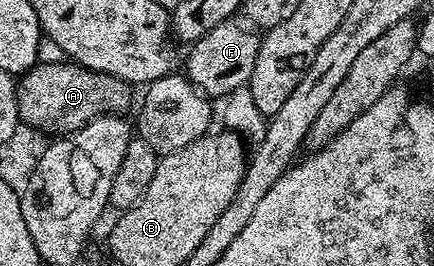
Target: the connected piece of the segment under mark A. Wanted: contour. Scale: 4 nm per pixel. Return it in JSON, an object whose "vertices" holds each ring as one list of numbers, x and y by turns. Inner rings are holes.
{"vertices":[[37,62,19,76,16,85,20,118,25,124,40,131,67,133,77,131,99,115,127,112,132,103,133,84,119,79,117,75,107,75,101,71,91,71,78,63]]}

